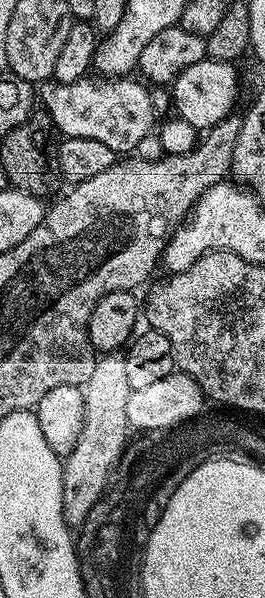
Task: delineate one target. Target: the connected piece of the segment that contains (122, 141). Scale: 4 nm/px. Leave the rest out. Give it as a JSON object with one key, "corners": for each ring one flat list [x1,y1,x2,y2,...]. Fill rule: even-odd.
{"corners":[[85,78,69,84,48,82,39,89,39,103,40,100,44,103,41,104,43,111,51,118,53,129,64,138,94,138,94,142,103,142,117,154,135,153,138,142,154,132,149,89,136,78,108,78,103,82,92,79]]}

